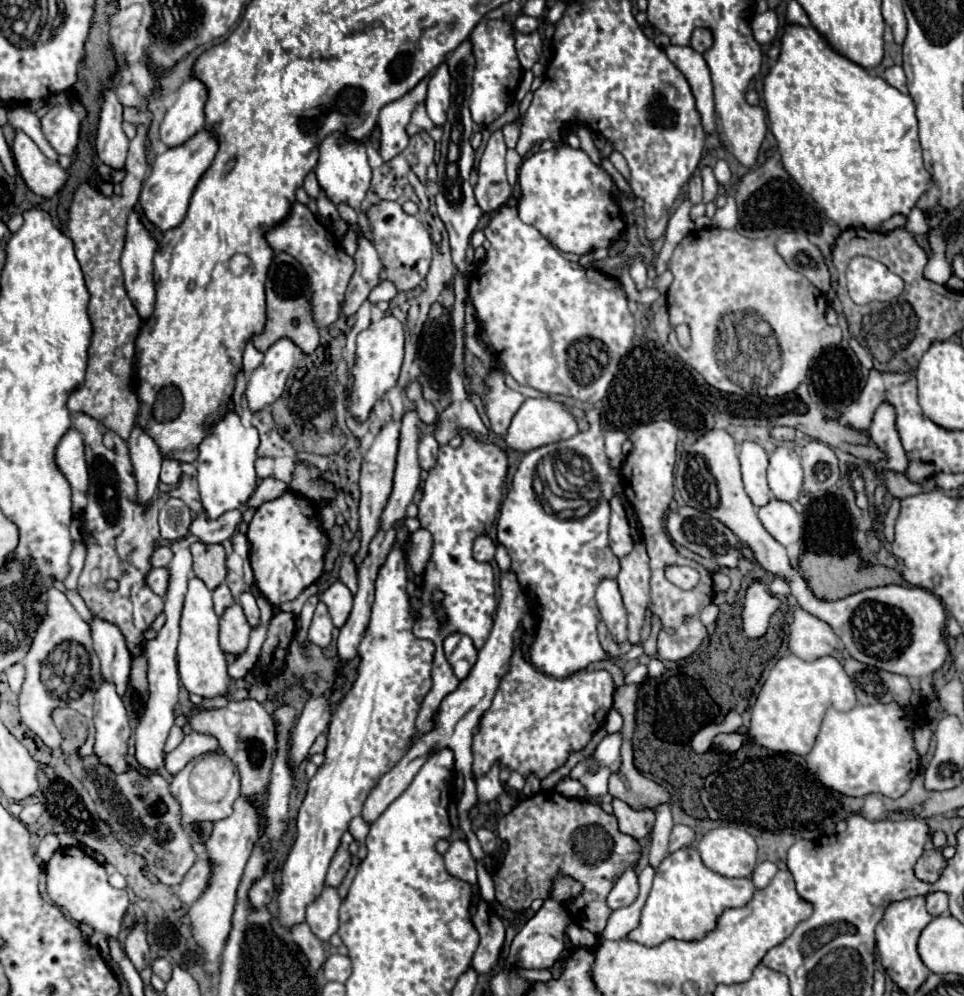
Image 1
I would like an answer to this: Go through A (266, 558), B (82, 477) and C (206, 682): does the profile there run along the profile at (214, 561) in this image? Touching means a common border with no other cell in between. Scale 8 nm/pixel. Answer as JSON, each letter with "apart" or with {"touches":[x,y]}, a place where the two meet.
{"A":"apart","B":"apart","C":{"touches":[203,582]}}

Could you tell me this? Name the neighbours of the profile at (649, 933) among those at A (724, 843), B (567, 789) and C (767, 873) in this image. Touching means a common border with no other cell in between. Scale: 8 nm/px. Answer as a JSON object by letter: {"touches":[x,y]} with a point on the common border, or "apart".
{"A":{"touches":[716,871]},"B":"apart","C":{"touches":[753,883]}}

